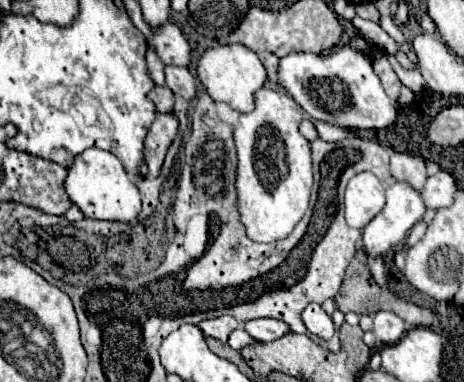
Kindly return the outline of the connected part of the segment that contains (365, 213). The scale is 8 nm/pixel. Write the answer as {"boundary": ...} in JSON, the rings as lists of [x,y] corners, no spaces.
{"boundary":[[[361,172],[347,184],[345,218],[351,228],[363,230],[385,206],[385,184],[371,172]]]}

